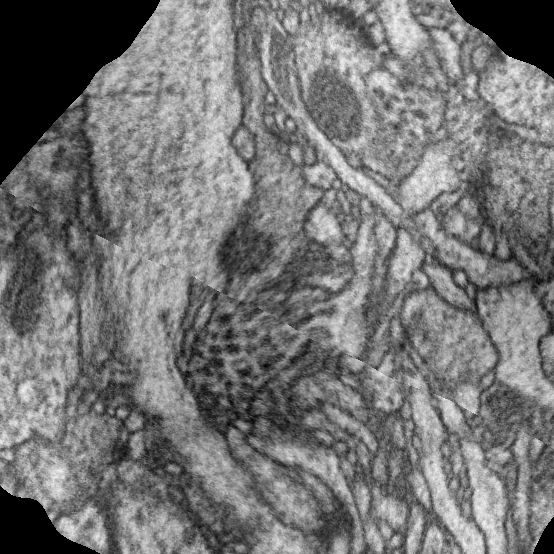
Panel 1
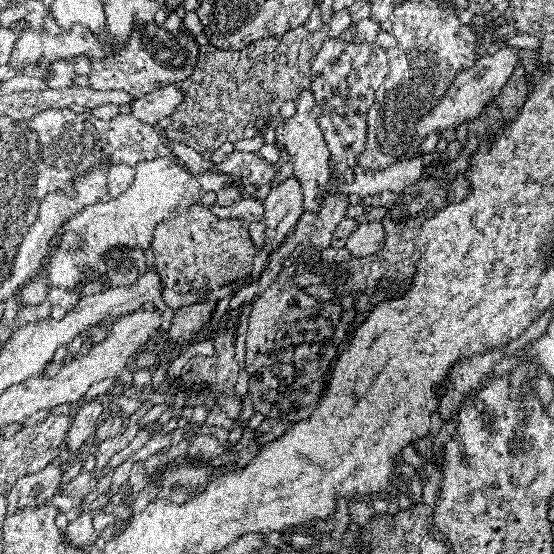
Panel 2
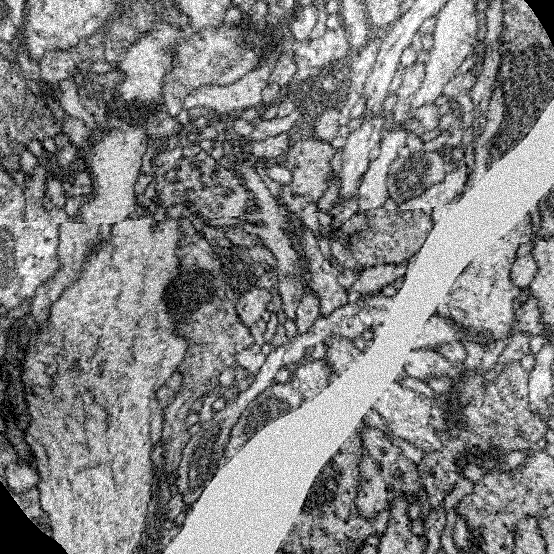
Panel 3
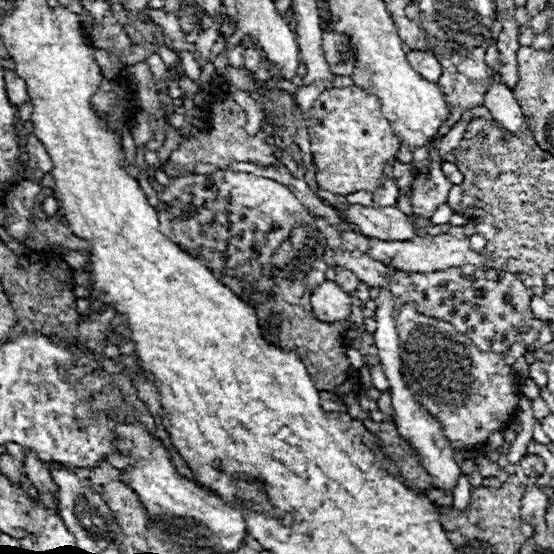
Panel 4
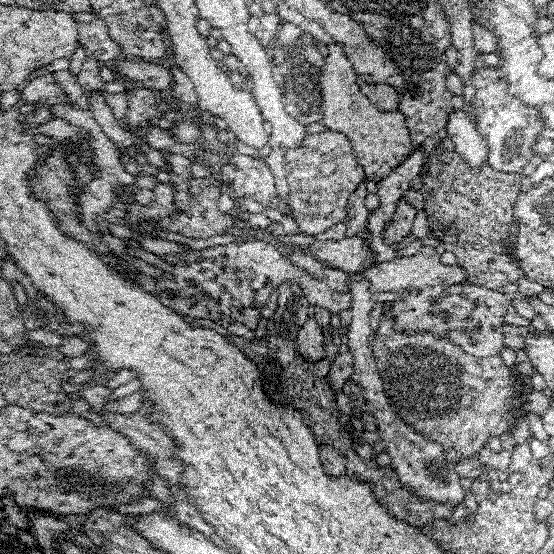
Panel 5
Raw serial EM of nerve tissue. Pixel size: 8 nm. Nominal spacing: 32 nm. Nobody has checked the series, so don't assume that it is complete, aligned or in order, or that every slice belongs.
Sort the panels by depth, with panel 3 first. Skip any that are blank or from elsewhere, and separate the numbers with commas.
3, 1, 5, 2, 4

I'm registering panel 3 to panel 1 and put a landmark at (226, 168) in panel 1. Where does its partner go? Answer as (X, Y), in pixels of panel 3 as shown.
(154, 369)

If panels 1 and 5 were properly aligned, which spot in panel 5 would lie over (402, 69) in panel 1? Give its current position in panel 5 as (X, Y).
(511, 334)

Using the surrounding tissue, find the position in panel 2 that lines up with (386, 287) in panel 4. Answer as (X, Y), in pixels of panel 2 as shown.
(349, 188)

